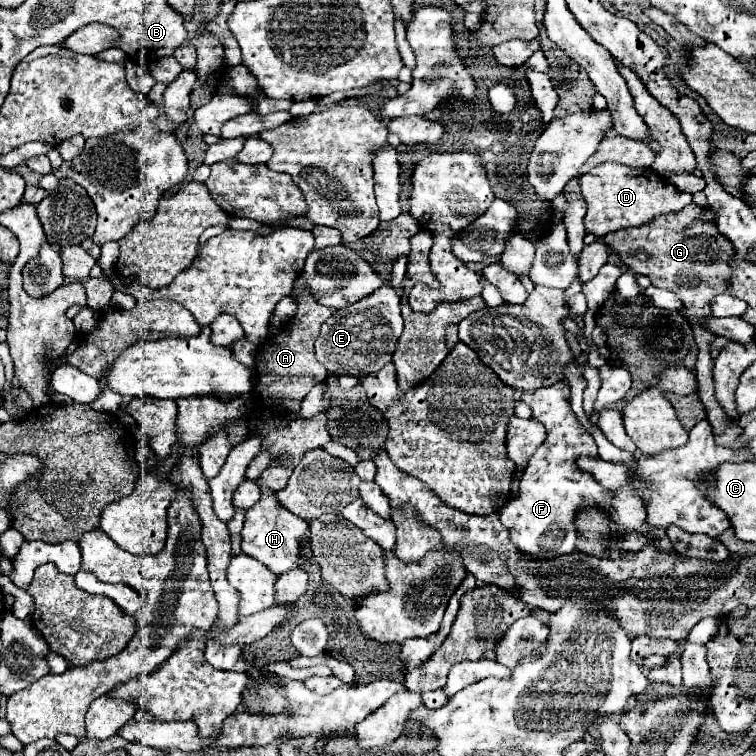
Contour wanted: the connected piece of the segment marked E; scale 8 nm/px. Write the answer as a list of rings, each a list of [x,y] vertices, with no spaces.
[[[385,285],[373,295],[357,301],[355,305],[337,309],[321,325],[321,335],[317,339],[317,361],[323,363],[329,369],[329,373],[355,375],[363,381],[365,375],[381,371],[383,365],[391,361],[401,333],[401,297],[393,287]]]

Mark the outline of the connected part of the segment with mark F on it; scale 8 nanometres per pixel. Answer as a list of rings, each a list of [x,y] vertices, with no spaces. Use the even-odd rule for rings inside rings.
[[[565,381],[555,383],[547,389],[537,389],[535,393],[523,393],[521,401],[525,401],[533,417],[547,427],[545,443],[533,453],[529,465],[521,477],[519,497],[511,499],[505,507],[499,509],[501,523],[511,531],[511,541],[523,555],[531,555],[533,559],[553,559],[559,555],[567,555],[575,549],[575,515],[581,507],[601,507],[607,511],[609,519],[617,523],[617,531],[651,531],[645,521],[645,505],[629,487],[621,487],[617,497],[601,495],[601,485],[589,475],[577,469],[575,459],[581,455],[597,455],[597,445],[593,437],[583,429],[583,425],[575,419],[569,405],[569,385]]]

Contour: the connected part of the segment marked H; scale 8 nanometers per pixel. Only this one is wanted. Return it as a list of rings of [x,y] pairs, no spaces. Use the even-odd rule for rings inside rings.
[[[263,491],[261,499],[247,509],[245,515],[245,525],[243,525],[243,543],[241,549],[243,553],[251,555],[253,559],[257,559],[259,563],[265,563],[265,567],[269,567],[275,575],[281,575],[287,569],[295,569],[299,567],[299,545],[301,539],[305,537],[305,533],[309,533],[309,523],[299,519],[297,515],[291,515],[291,511],[287,511],[275,497],[275,493]]]

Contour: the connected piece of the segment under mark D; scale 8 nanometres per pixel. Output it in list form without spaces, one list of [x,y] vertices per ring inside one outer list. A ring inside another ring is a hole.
[[[601,163],[593,167],[587,175],[579,179],[581,193],[587,201],[587,215],[583,219],[585,231],[603,237],[617,229],[639,227],[663,213],[681,211],[685,205],[691,203],[691,195],[679,191],[671,183],[667,183],[659,173],[653,169],[633,169],[621,163]]]

